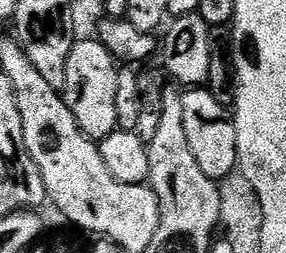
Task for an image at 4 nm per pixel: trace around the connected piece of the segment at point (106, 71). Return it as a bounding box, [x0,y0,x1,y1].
[61,38,120,141]

